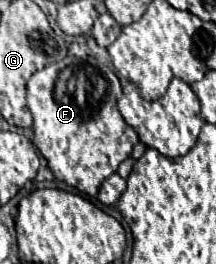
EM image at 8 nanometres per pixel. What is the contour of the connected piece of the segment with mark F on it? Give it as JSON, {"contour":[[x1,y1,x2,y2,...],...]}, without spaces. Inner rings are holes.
{"contour":[[76,57,46,65,26,85,28,109,34,117,34,145,58,181,90,197,98,195,102,181,116,173,118,165,130,157,134,143,138,143,136,131,122,119,116,107,114,87,118,85,118,77,94,57,88,59,88,65]]}

